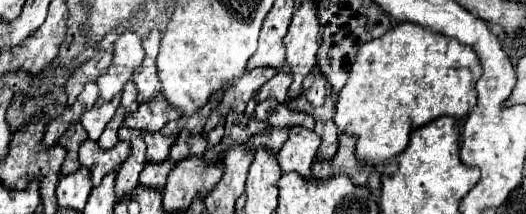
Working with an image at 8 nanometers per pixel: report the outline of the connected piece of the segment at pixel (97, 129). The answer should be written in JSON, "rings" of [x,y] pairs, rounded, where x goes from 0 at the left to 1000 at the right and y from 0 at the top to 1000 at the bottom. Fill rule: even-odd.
{"rings":[[[228,439],[221,458],[213,458],[213,477],[198,477],[194,458],[183,467],[183,495],[175,495],[175,514],[163,514],[156,533],[156,589],[167,617],[171,654],[186,654],[190,626],[198,617],[202,579],[213,561],[221,505],[228,495]]]}

